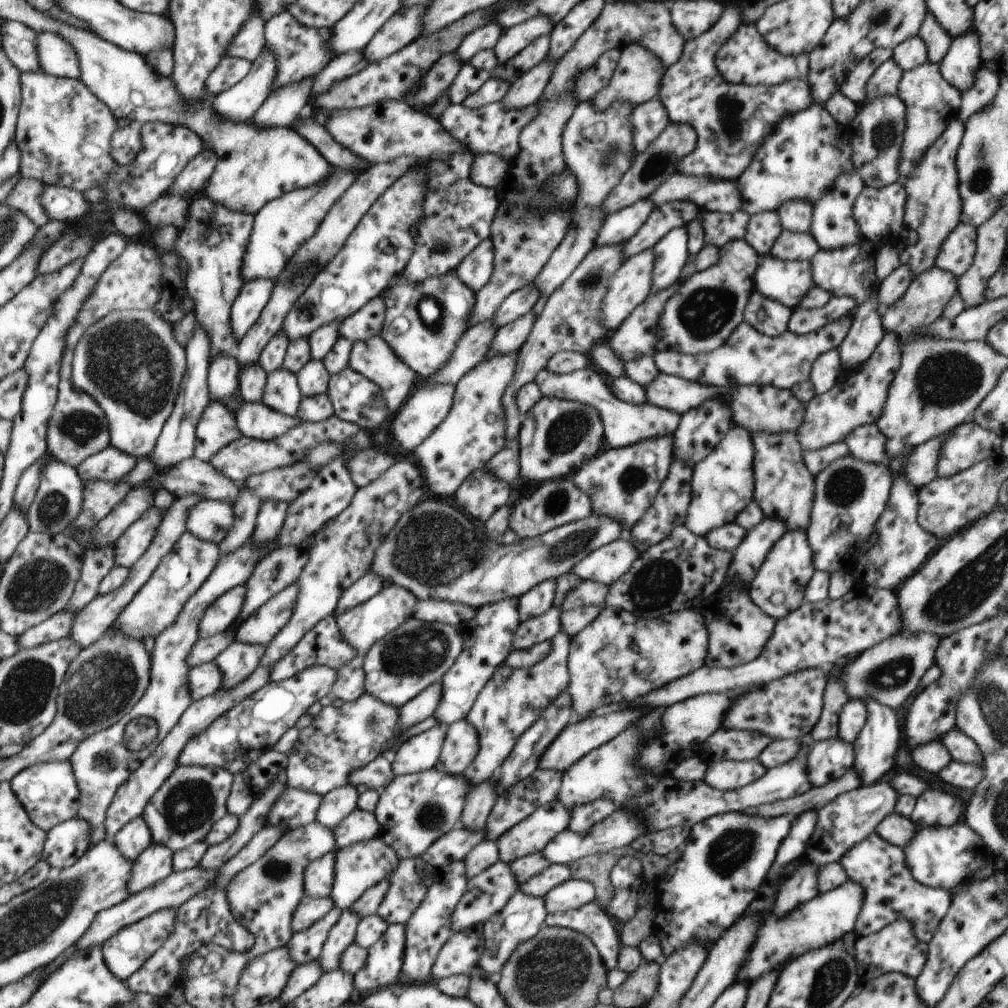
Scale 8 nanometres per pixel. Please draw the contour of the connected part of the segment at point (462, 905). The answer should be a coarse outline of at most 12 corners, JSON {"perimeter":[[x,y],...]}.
{"perimeter":[[508,863],[468,880],[454,931],[487,923],[519,890]]}

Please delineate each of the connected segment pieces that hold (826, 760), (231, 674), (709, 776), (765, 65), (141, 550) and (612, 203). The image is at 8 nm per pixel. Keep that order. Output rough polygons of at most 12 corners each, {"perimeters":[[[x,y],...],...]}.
{"perimeters":[[[839,736],[815,742],[806,759],[812,787],[844,776],[854,764]],[[238,640],[214,660],[228,690],[258,666],[263,644]],[[758,759],[708,765],[703,781],[728,792],[757,781],[767,770]],[[755,25],[718,48],[716,70],[739,85],[806,79],[808,55],[787,57]],[[152,506],[115,542],[115,566],[146,552],[165,514]],[[668,123],[604,200],[605,216],[648,199],[696,148],[691,124]]]}

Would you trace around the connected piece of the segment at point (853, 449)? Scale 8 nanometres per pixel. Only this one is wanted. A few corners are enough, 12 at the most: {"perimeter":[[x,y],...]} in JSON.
{"perimeter":[[874,423],[844,442],[862,463],[888,462],[886,437]]}

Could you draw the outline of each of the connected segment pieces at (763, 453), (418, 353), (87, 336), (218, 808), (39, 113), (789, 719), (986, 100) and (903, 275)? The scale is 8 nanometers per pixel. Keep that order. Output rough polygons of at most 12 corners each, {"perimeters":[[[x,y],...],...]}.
{"perimeters":[[[796,433],[760,434],[753,501],[787,532],[811,523],[815,475]],[[456,274],[397,275],[379,335],[420,379],[469,330],[475,292]],[[153,309],[112,311],[75,348],[73,384],[111,445],[153,452],[187,351]],[[178,766],[142,814],[175,853],[228,813],[227,768]],[[21,73],[21,176],[79,193],[119,126],[80,80]],[[825,671],[747,688],[722,727],[800,741],[820,718]],[[981,66],[972,88],[961,93],[965,124],[994,100],[998,76]],[[900,265],[878,286],[881,316],[900,300],[913,281],[911,269]]]}

